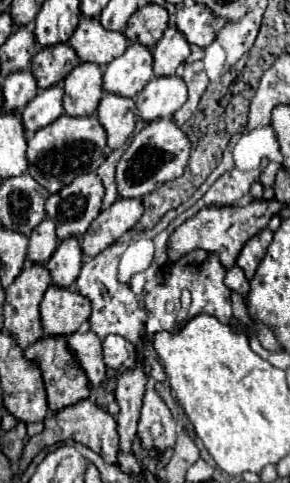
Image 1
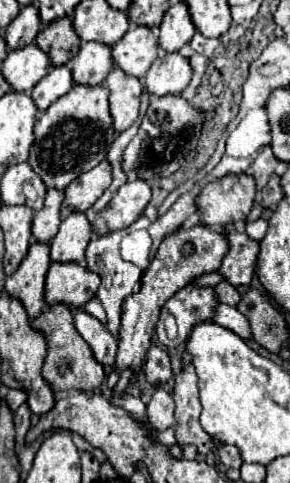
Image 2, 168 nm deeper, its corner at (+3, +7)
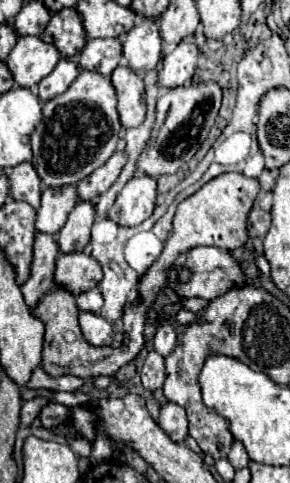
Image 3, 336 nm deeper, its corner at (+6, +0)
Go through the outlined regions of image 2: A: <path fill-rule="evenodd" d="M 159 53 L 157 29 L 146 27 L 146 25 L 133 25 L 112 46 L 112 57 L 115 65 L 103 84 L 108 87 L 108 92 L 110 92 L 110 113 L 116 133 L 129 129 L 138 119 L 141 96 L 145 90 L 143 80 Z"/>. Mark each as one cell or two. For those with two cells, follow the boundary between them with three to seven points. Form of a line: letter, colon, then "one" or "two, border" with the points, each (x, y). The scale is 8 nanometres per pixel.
A: two, border (115, 65), (118, 65), (129, 75), (136, 76), (142, 81)

